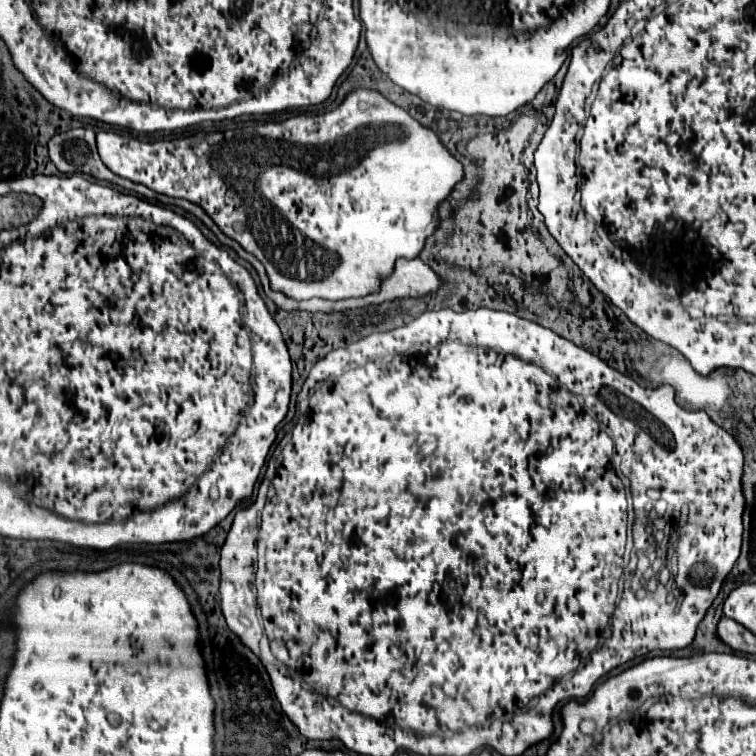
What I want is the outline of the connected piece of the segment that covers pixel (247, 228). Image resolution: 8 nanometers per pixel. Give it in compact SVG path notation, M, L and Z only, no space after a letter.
M356 89L352 91L340 107L336 107L330 113L324 115L298 115L290 117L282 123L266 123L258 127L244 127L242 131L224 131L224 133L196 133L186 139L157 140L143 142L134 137L102 131L96 135L98 153L104 161L104 165L134 183L142 183L150 187L156 193L168 195L168 197L182 197L192 203L198 203L206 209L206 213L218 223L218 227L238 241L246 251L254 253L262 265L266 267L266 273L270 277L270 287L274 291L282 291L292 299L346 299L346 297L364 297L370 291L378 291L380 279L388 277L394 269L394 261L398 257L418 257L418 253L424 247L424 241L438 225L438 203L444 201L452 185L456 185L462 179L462 165L446 151L446 147L440 143L436 133L432 129L422 127L416 119L412 119L402 107L396 107L388 99L384 99L378 91L370 89Z

